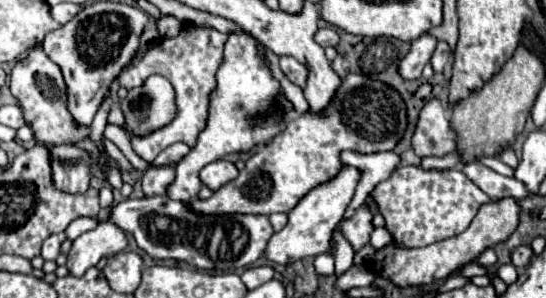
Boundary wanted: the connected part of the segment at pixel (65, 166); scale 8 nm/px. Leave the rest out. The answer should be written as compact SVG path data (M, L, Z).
M61 143L49 149L53 185L65 193L85 193L89 189L89 179L97 159L73 143Z

